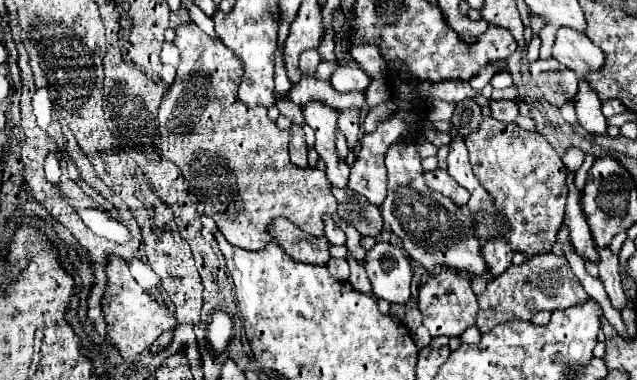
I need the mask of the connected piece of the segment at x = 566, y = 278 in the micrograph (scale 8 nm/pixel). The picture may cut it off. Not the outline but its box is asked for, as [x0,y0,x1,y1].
[460,253,588,345]

